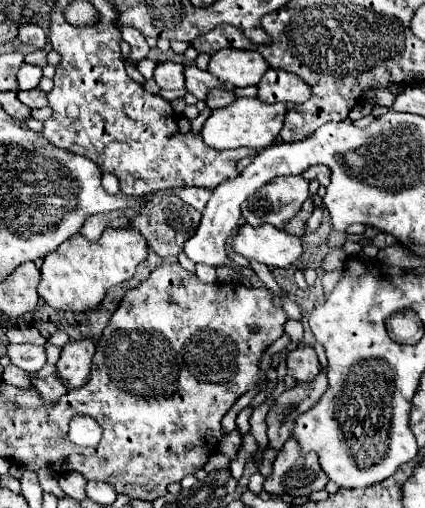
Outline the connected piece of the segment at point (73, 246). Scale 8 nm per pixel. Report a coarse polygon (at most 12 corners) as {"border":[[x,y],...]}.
{"border":[[80,234],[44,258],[38,294],[56,310],[96,308],[148,258],[142,234]]}

